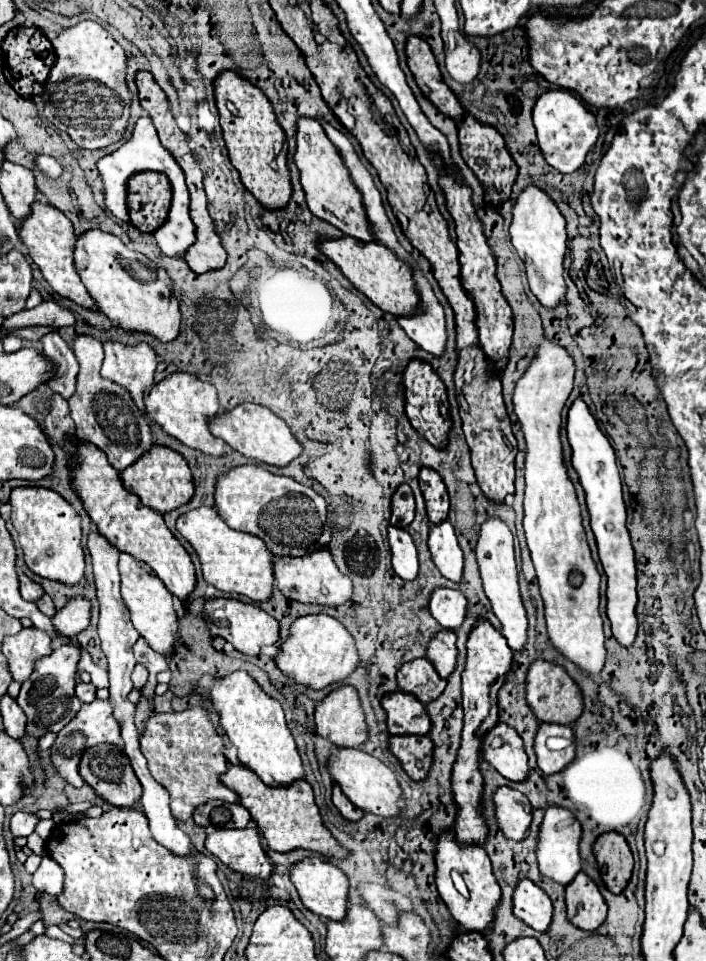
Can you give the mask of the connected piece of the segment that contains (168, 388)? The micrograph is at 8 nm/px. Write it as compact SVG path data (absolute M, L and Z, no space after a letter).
M175 372L163 382L155 384L151 390L147 390L145 406L147 406L149 418L155 420L167 434L175 436L183 444L195 450L201 450L203 454L209 454L209 456L223 456L229 450L229 446L221 438L215 438L209 430L209 420L221 412L217 402L217 390L213 384L201 382L193 374Z

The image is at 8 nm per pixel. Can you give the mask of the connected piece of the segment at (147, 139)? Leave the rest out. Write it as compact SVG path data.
M143 116L143 118L137 120L135 132L133 132L131 140L127 140L117 152L113 152L113 154L101 158L101 160L97 162L97 168L99 168L99 172L101 172L101 176L103 176L103 184L105 184L105 204L107 204L107 202L113 202L115 178L125 178L125 180L127 180L127 178L131 178L131 176L137 174L137 172L157 170L157 172L163 172L163 174L171 180L171 184L173 184L173 198L177 200L177 206L183 204L181 210L183 210L183 212L185 212L185 208L189 210L189 192L187 192L187 186L185 186L183 170L181 170L181 166L175 162L173 154L171 154L167 148L163 148L163 144L159 142L157 130L155 130L151 118L147 118L147 116Z

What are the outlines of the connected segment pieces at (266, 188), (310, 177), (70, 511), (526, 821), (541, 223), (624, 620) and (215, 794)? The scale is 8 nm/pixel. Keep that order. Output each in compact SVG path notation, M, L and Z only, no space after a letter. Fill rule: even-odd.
M229 70L221 72L215 80L215 100L221 116L225 146L229 150L229 160L239 170L243 186L259 200L263 208L285 208L293 194L291 176L287 168L289 144L283 128L277 122L271 102L257 86Z
M299 118L295 164L299 166L299 172L301 172L301 184L305 190L307 206L317 218L333 224L343 234L357 238L361 242L373 242L375 240L371 224L367 220L367 212L363 206L361 192L353 184L351 174L349 174L339 150L327 138L323 126L311 118Z
M21 486L11 492L11 524L17 530L27 568L49 580L75 584L83 578L85 558L81 548L81 516L57 492L37 486Z
M499 788L493 796L497 806L497 822L509 840L521 842L531 826L531 802L513 788Z
M527 186L513 204L511 240L517 248L521 260L527 268L527 278L533 294L545 308L555 308L565 300L565 280L563 280L563 256L567 250L565 218L561 216L557 204L539 186Z
M577 398L573 402L573 406L569 408L567 434L569 434L571 448L573 448L573 458L571 458L573 468L577 470L581 486L587 494L591 528L597 538L597 548L599 548L599 558L601 558L603 570L607 574L607 616L611 620L613 636L623 646L631 646L637 636L635 556L633 556L629 530L625 526L627 508L623 502L621 476L619 476L619 468L617 468L617 460L615 460L615 450L613 450L607 434L601 430L595 414L589 410L589 406L581 398Z
M191 706L183 712L171 714L153 714L149 718L141 738L141 752L149 762L151 776L171 794L171 814L175 820L185 822L193 818L195 806L211 798L239 802L239 794L221 782L221 774L227 772L227 758L223 748L223 736L211 722L209 710L203 706Z

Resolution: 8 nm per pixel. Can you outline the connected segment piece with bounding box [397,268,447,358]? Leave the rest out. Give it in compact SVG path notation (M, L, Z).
M417 268L415 282L419 286L419 294L423 294L423 306L427 306L427 310L423 310L423 314L415 314L415 318L397 318L399 326L421 350L441 358L447 346L447 326L443 308L437 302L429 282Z

